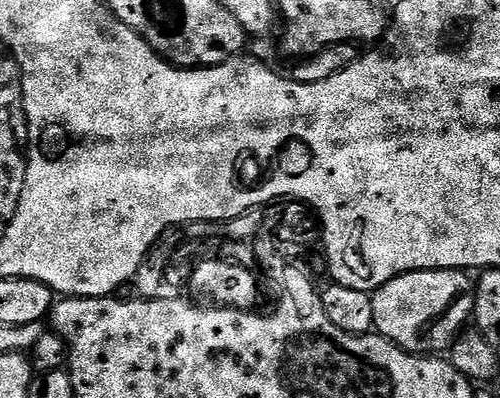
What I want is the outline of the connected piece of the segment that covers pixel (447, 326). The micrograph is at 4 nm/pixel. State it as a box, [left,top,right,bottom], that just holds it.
[372,270,477,355]

